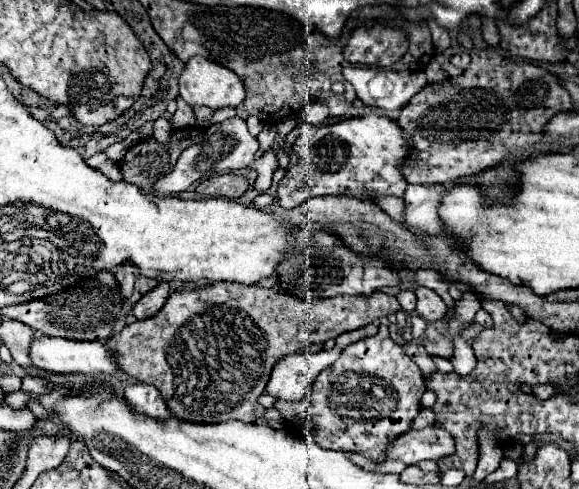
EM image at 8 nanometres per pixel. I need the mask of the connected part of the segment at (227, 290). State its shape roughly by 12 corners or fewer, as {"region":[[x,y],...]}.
{"region":[[181,290],[105,346],[195,424],[255,422],[271,368],[399,312]]}

